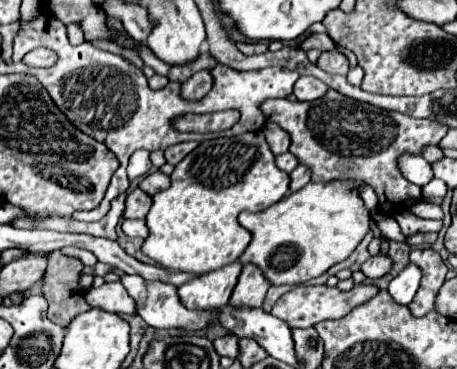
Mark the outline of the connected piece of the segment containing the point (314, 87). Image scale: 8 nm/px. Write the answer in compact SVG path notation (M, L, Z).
M300 77L294 85L294 95L298 101L320 99L328 91L328 85L316 77Z

